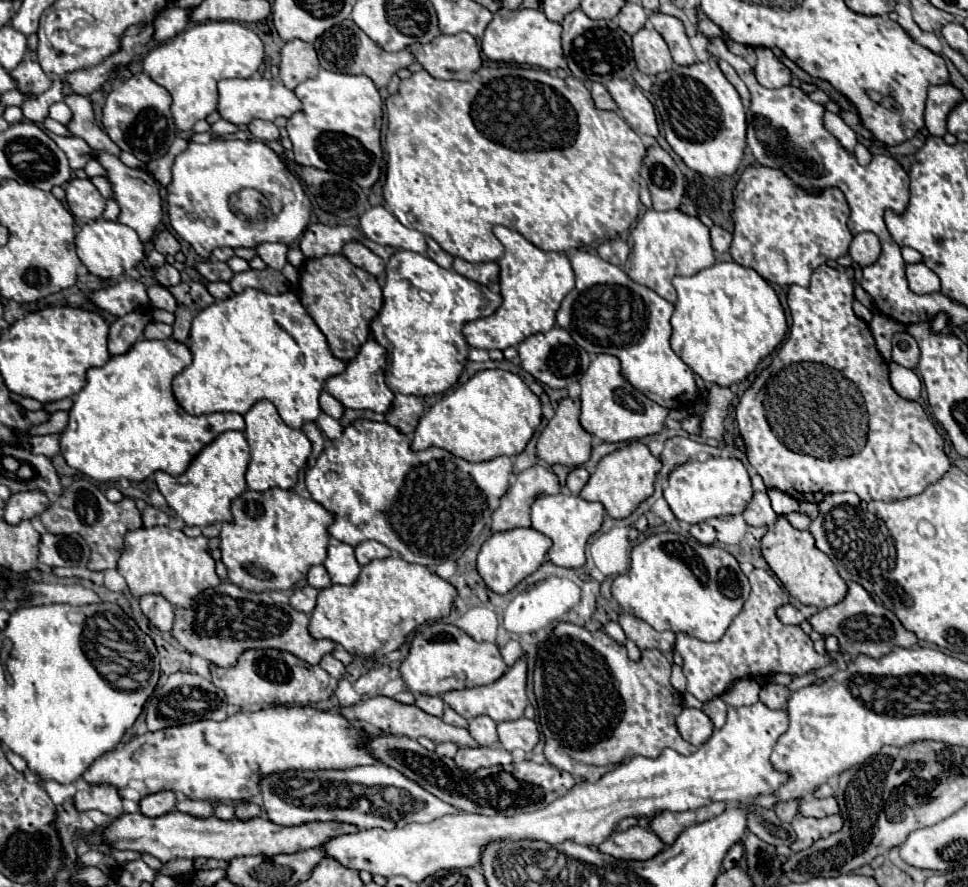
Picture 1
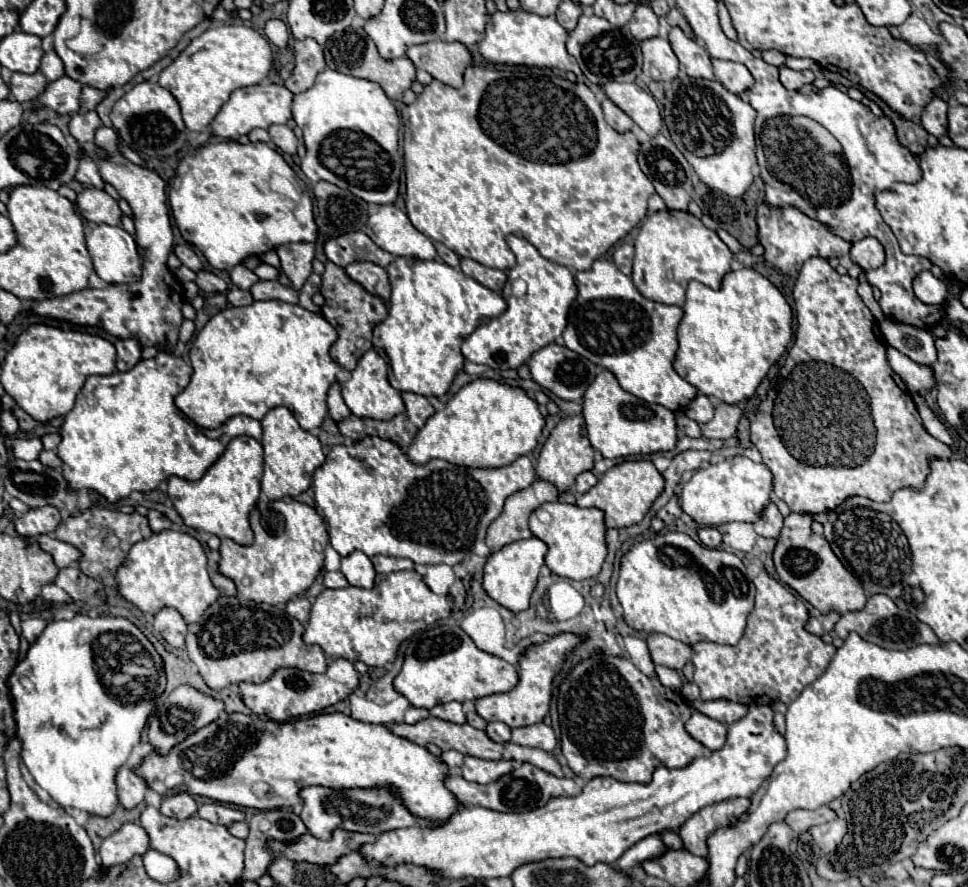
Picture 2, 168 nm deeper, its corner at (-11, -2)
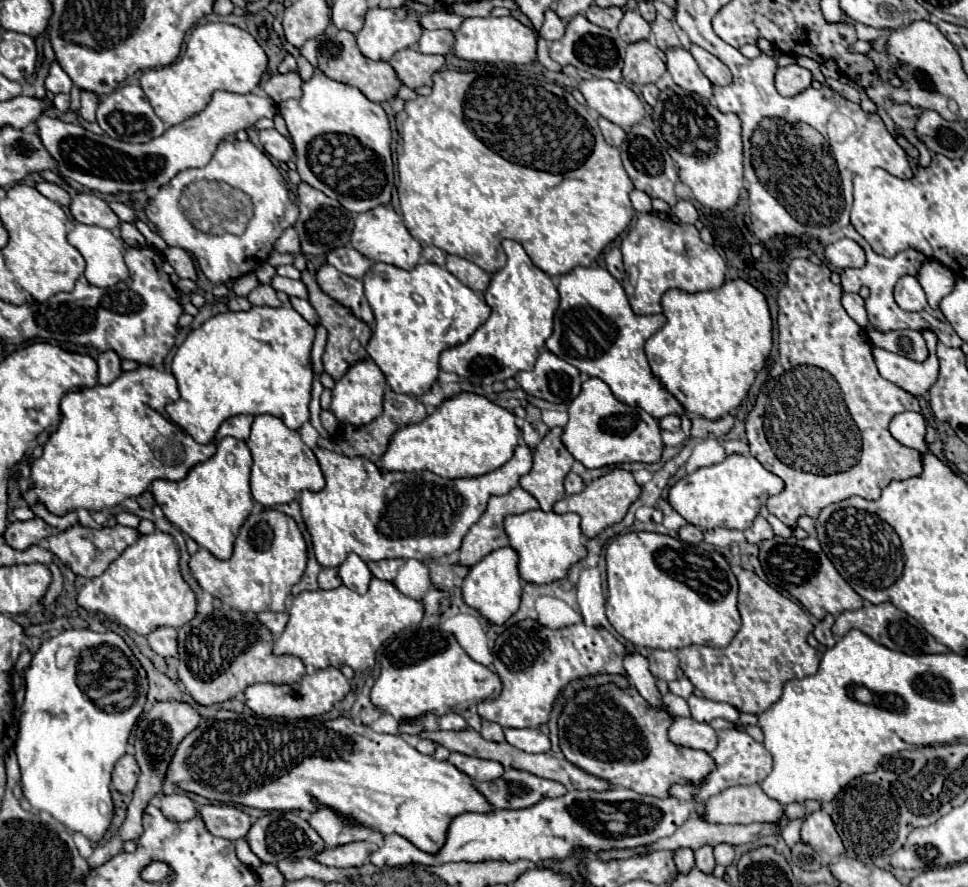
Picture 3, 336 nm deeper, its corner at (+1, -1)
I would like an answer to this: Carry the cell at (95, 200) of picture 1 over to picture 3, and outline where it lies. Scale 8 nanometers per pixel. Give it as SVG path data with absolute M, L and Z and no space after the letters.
M80 192L70 202L70 212L78 222L94 224L94 226L100 226L106 230L116 230L118 222L120 222L118 216L110 210L110 206L92 192Z

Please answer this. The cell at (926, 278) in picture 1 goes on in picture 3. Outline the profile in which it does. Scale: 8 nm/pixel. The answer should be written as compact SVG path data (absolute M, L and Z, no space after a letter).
M902 276L896 282L894 300L902 310L908 310L908 312L918 312L918 310L924 310L928 306L926 294L924 294L916 276Z

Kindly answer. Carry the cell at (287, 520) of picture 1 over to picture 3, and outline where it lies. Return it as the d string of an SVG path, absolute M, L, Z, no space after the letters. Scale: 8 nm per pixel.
M266 508L260 514L250 514L240 528L234 542L234 554L228 560L220 560L206 548L190 558L190 568L200 586L224 604L240 612L264 612L286 610L284 602L292 586L300 582L308 562L306 540L292 516Z

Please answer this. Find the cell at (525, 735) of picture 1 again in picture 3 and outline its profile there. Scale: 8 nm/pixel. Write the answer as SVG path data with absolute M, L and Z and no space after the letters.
M506 728L504 734L506 734L506 742L518 750L524 750L530 754L550 750L548 736L542 734L538 728Z

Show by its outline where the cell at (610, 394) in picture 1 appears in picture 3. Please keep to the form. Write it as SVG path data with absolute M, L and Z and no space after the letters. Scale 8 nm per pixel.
M586 378L580 394L568 408L568 424L564 426L562 442L568 452L586 468L600 468L622 462L658 462L662 456L662 440L658 420L638 406L622 404L614 398L608 384L600 378Z

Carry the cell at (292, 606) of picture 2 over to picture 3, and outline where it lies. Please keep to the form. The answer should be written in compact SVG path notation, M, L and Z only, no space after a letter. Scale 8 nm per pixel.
M260 612L258 614L258 618L260 618L260 622L264 622L270 630L272 630L272 634L276 634L276 636L280 636L282 632L284 632L284 628L286 628L286 624L288 624L288 612Z

